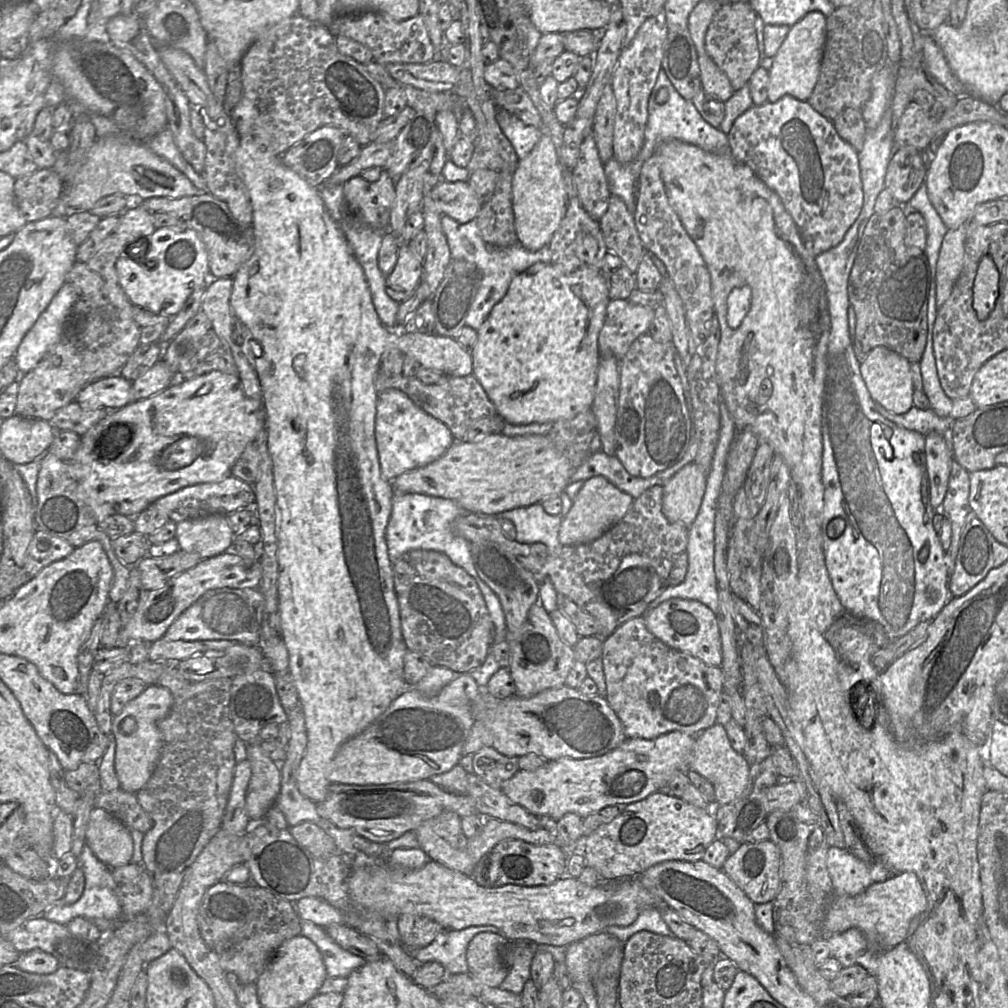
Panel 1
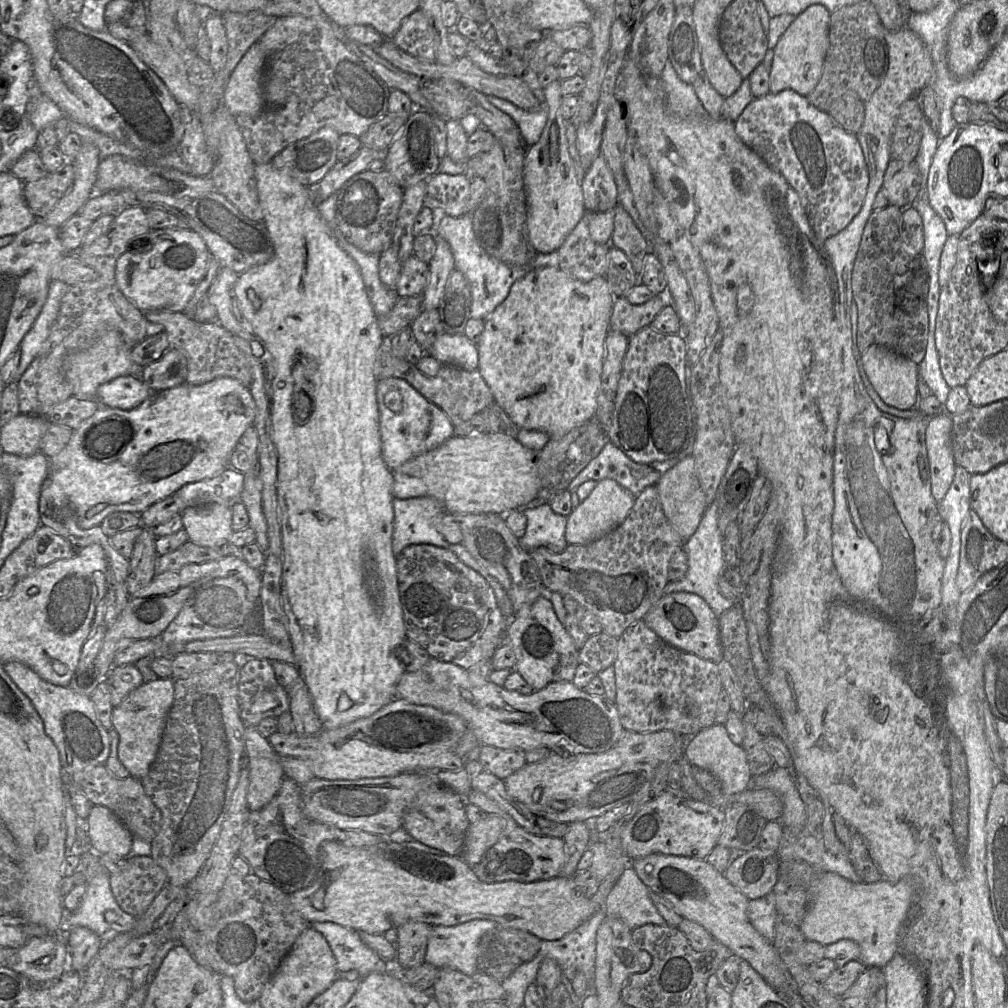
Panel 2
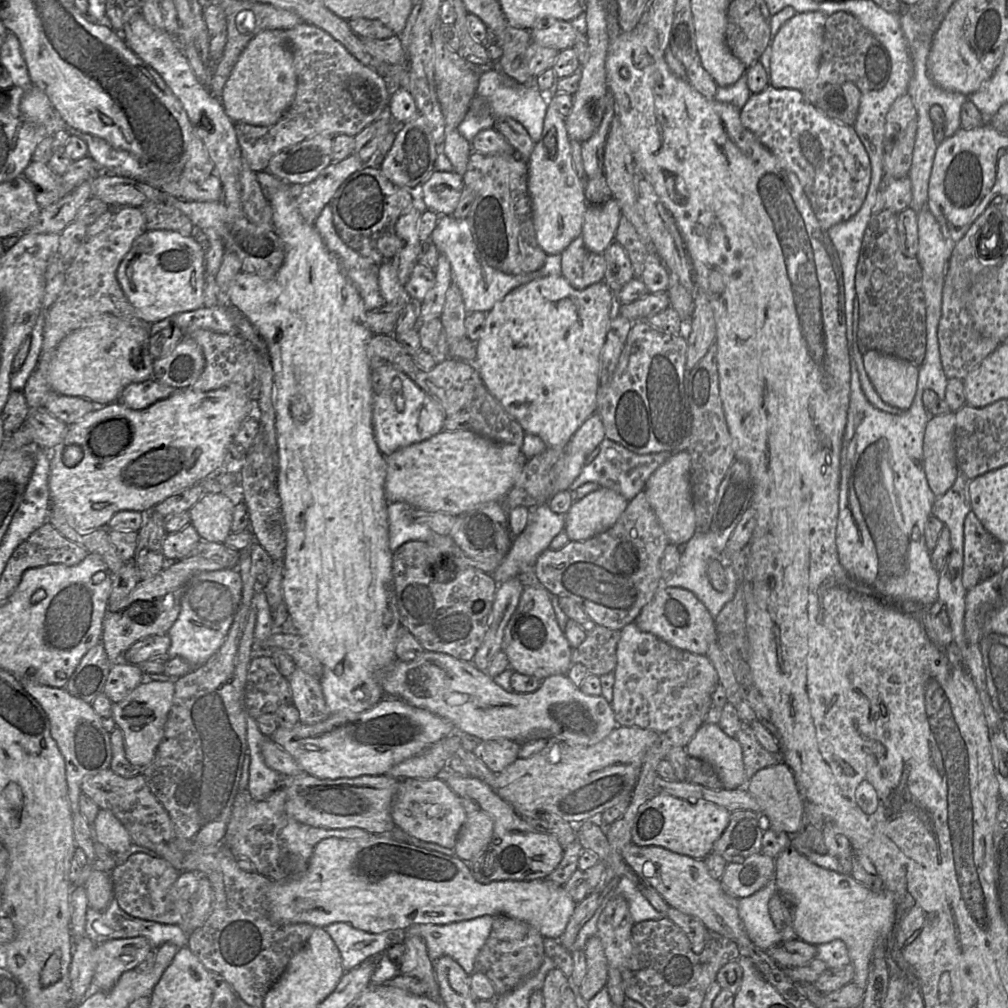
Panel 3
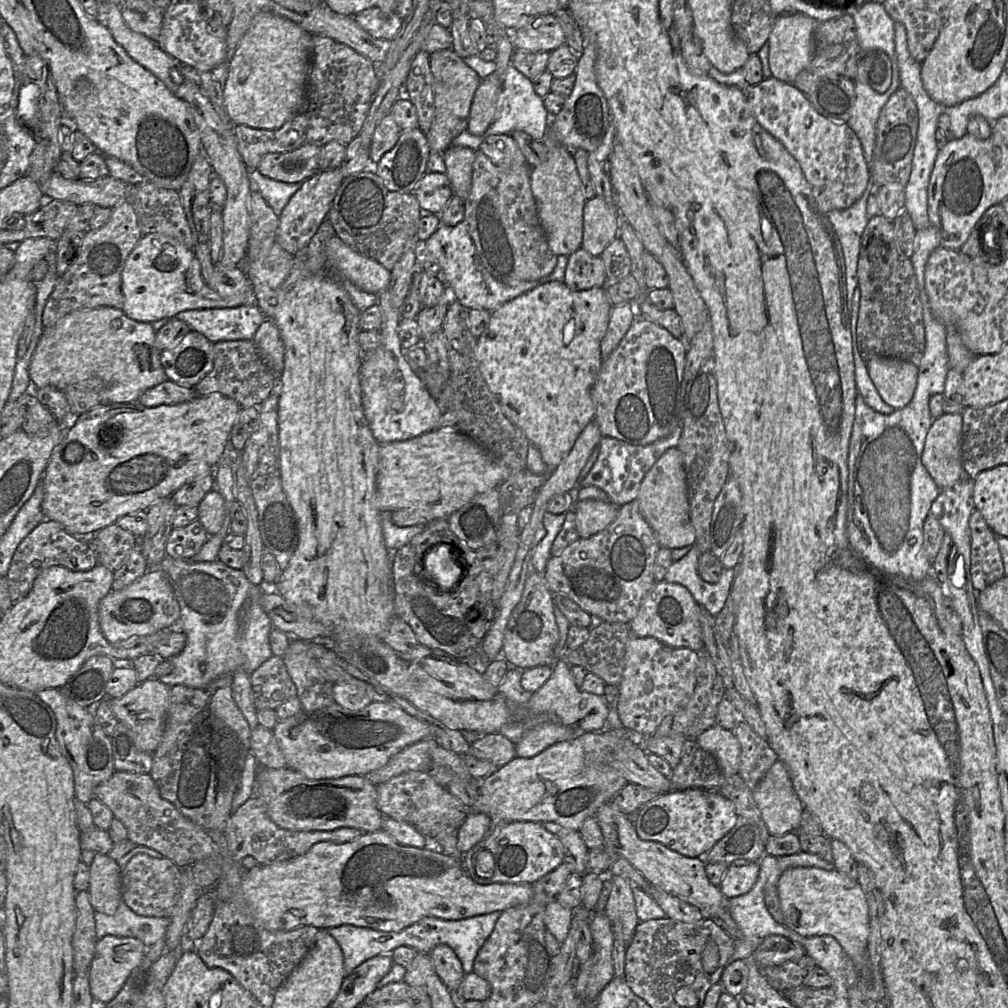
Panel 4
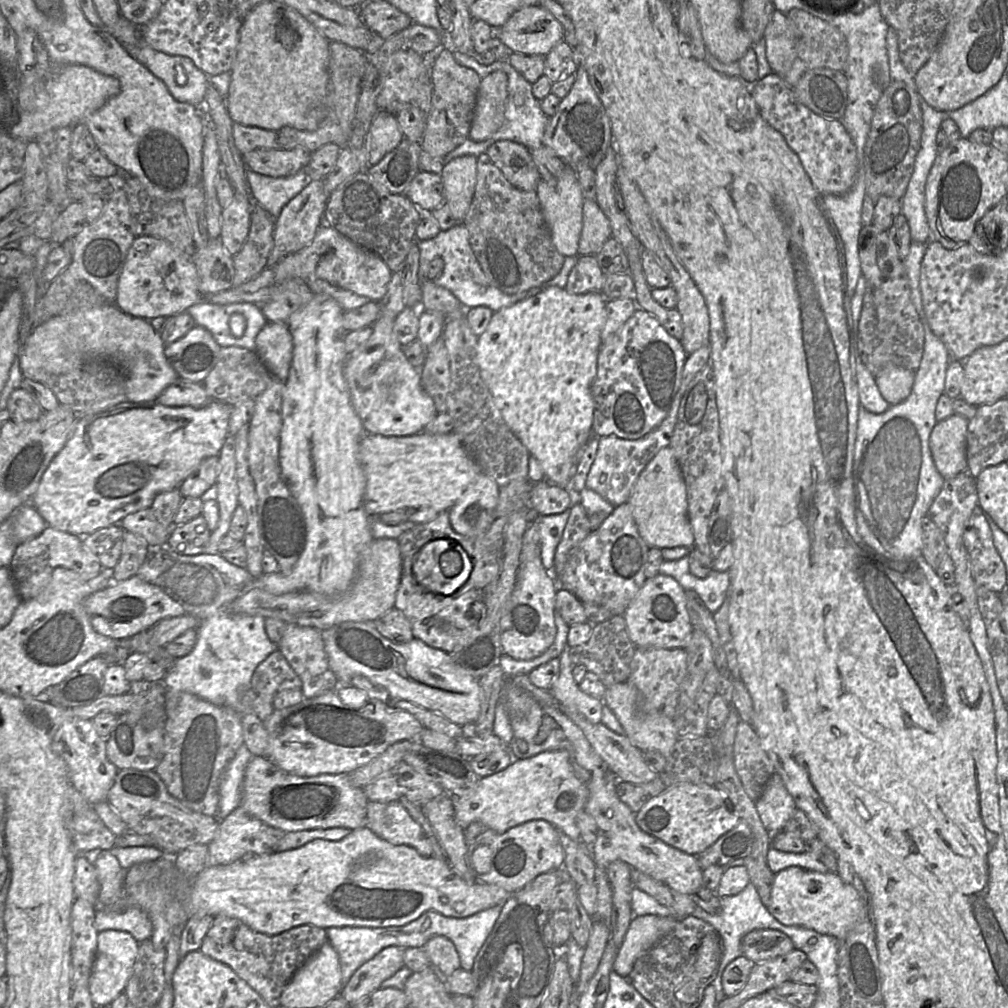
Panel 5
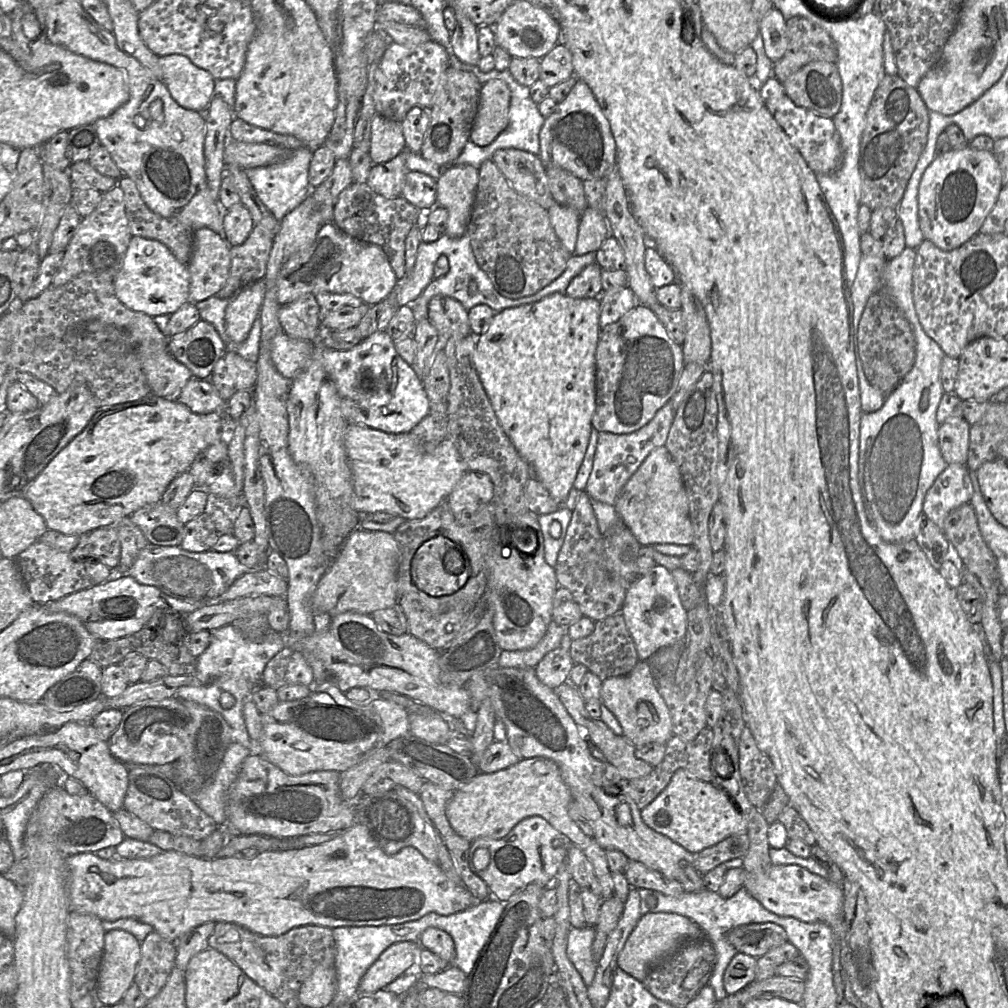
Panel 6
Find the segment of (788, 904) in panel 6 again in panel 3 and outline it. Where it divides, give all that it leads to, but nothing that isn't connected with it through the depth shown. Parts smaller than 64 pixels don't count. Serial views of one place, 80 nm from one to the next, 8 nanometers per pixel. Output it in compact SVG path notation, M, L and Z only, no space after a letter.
M791 848L775 858L775 879L779 894L790 902L797 938L815 946L842 940L855 970L852 980L865 990L874 948L885 945L894 928L896 902L893 893L885 888L873 892L850 874L819 867Z

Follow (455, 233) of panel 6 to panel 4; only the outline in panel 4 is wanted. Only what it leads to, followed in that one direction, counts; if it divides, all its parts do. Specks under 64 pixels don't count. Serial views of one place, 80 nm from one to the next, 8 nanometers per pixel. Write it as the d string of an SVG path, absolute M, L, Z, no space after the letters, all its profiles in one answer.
M451 145L443 153L448 177L454 195L466 200L472 187L475 151L467 147Z

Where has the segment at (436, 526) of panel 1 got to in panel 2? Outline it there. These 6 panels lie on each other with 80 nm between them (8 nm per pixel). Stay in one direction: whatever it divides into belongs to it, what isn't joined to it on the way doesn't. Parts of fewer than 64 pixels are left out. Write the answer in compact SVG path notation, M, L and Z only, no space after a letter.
M416 497L408 499L393 499L393 534L392 534L392 552L397 557L402 550L412 544L430 544L436 547L447 549L453 552L466 566L475 570L481 576L483 576L489 585L492 587L497 605L501 610L503 616L507 619L507 628L511 623L511 618L515 614L513 611L512 603L508 598L505 590L501 584L492 577L488 571L481 566L476 559L468 552L468 550L461 544L452 544L448 542L443 535L435 528L435 518L444 511L442 505L433 498L430 497Z

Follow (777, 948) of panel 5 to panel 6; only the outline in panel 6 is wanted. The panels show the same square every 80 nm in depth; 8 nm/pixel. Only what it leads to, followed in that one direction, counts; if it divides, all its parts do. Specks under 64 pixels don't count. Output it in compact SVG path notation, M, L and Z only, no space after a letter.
M753 923L735 927L726 936L737 952L759 958L788 941L783 928L774 923Z

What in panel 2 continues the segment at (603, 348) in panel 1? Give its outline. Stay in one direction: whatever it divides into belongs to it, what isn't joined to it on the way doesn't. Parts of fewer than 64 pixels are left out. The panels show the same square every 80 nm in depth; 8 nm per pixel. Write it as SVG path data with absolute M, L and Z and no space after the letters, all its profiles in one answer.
M655 295L640 305L629 303L625 297L617 297L610 318L610 329L630 338L642 328L650 326L667 303L670 304L667 295Z

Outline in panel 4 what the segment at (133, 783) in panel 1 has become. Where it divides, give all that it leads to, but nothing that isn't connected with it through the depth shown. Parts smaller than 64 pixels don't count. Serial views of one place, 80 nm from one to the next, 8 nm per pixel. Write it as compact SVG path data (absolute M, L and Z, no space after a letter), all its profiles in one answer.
M146 679L139 682L120 698L104 699L117 720L129 728L133 743L139 751L153 753L161 740L167 715L170 688L159 680Z

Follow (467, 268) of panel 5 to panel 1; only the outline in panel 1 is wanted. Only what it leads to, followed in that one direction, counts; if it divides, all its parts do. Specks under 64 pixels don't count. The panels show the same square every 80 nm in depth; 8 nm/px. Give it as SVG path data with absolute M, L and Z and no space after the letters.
M442 214L441 225L447 239L451 258L465 260L475 264L482 273L478 292L468 311L465 325L478 330L489 316L493 307L506 295L513 278L537 262L553 261L552 251L545 246L537 251L526 249L519 242L508 247L495 247L484 241L480 234L476 218L466 223L459 223L452 217Z

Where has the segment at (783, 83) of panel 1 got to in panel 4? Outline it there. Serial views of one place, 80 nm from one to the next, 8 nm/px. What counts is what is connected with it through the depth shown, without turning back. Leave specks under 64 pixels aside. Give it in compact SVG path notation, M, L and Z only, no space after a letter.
M802 13L776 16L773 30L768 39L769 66L772 77L786 83L793 83L797 76L810 65L814 56L814 32L818 22Z

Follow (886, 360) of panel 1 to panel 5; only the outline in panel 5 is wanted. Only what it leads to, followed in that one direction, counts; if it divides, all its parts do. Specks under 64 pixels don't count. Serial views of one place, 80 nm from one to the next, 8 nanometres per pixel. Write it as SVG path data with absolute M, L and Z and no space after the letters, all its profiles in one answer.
M886 366L875 375L883 398L892 406L904 401L911 393L915 371L899 366Z

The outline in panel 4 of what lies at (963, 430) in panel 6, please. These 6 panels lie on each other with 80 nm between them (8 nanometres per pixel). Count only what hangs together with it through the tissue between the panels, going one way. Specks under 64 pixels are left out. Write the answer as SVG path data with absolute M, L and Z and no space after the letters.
M962 414L934 419L926 435L922 463L939 489L952 486L963 473L961 459Z

